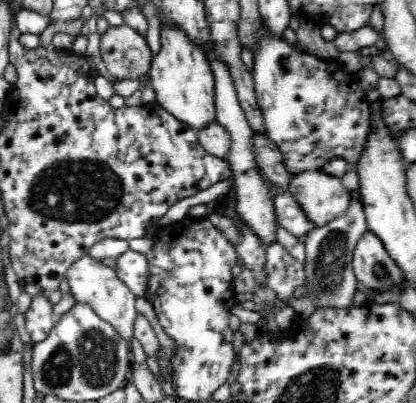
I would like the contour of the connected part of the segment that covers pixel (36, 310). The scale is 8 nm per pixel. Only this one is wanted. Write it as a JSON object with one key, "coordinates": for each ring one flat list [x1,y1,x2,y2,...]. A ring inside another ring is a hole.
{"coordinates":[[43,293,32,298,32,304,25,313,25,327,32,343,46,340,49,331,55,325,52,307,48,294]]}

